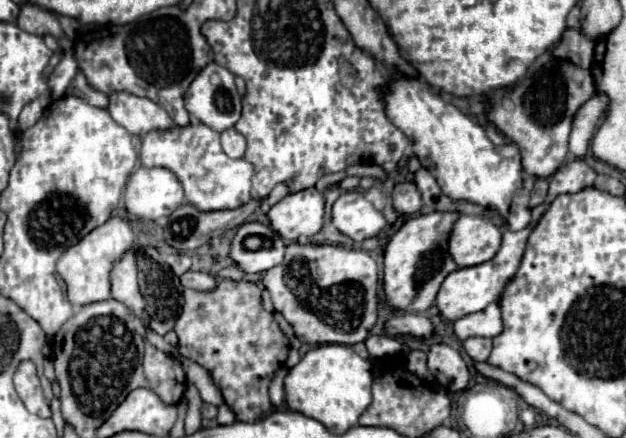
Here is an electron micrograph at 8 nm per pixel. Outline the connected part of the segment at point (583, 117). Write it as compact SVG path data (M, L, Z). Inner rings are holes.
M594 91L592 97L582 103L578 113L574 115L572 133L570 133L570 153L576 157L584 157L588 151L588 143L600 125L600 119L604 119L608 113L608 95L602 91Z

